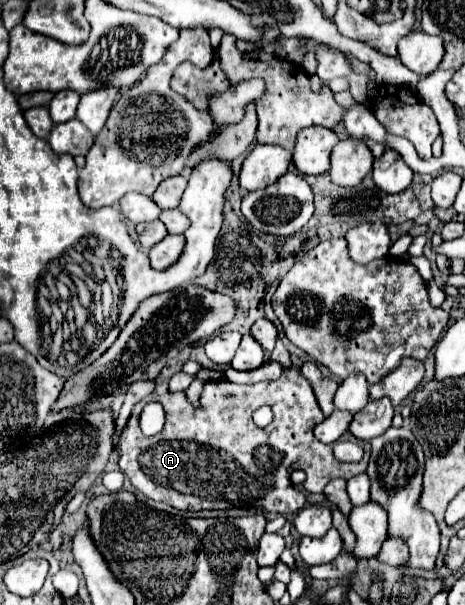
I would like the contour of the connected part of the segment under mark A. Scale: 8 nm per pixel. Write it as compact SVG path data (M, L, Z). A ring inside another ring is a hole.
M284 368L278 380L246 386L228 380L206 382L198 406L192 406L184 392L154 392L134 406L120 434L118 466L136 490L176 510L260 508L292 514L292 470L306 472L306 492L322 492L332 478L352 478L338 474L364 472L370 462L368 446L360 462L338 462L332 454L332 444L322 444L312 434L314 426L322 420L324 414L312 386L298 368ZM148 402L160 402L166 412L164 430L150 438L144 436L138 426L138 408L144 408ZM264 404L274 410L274 422L268 428L256 428L252 412Z

